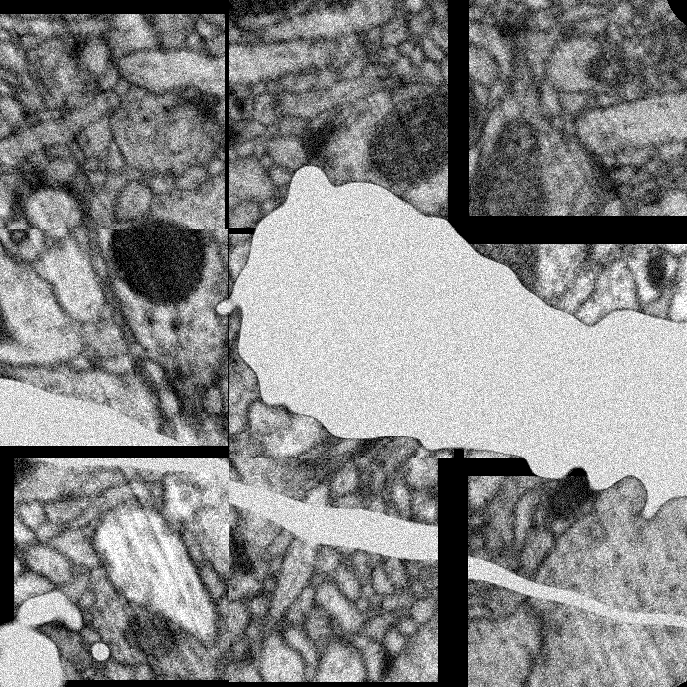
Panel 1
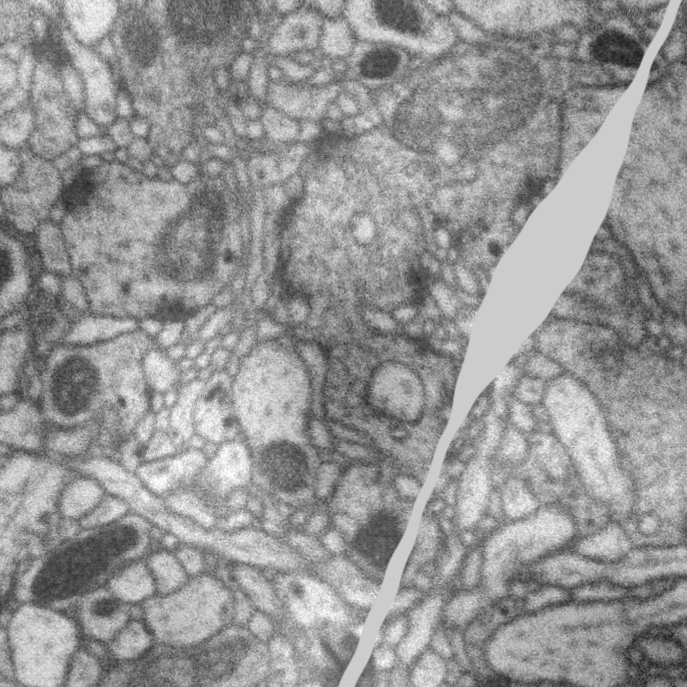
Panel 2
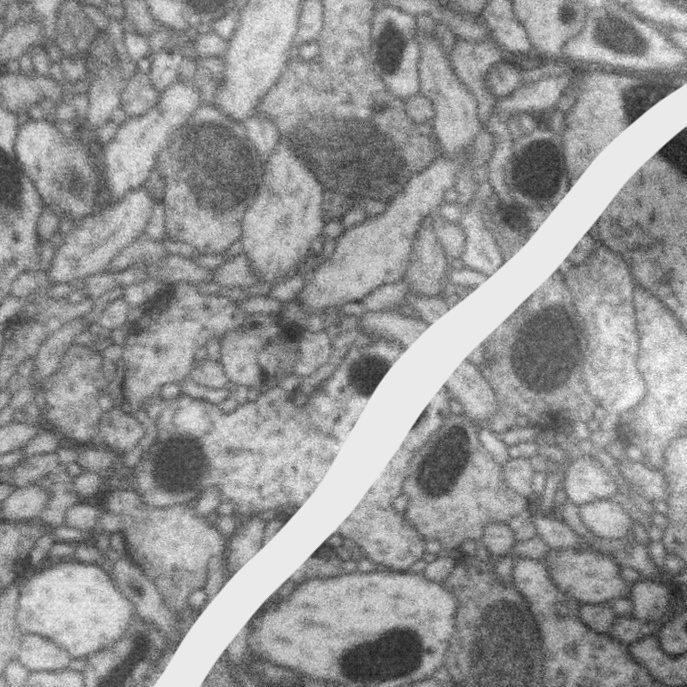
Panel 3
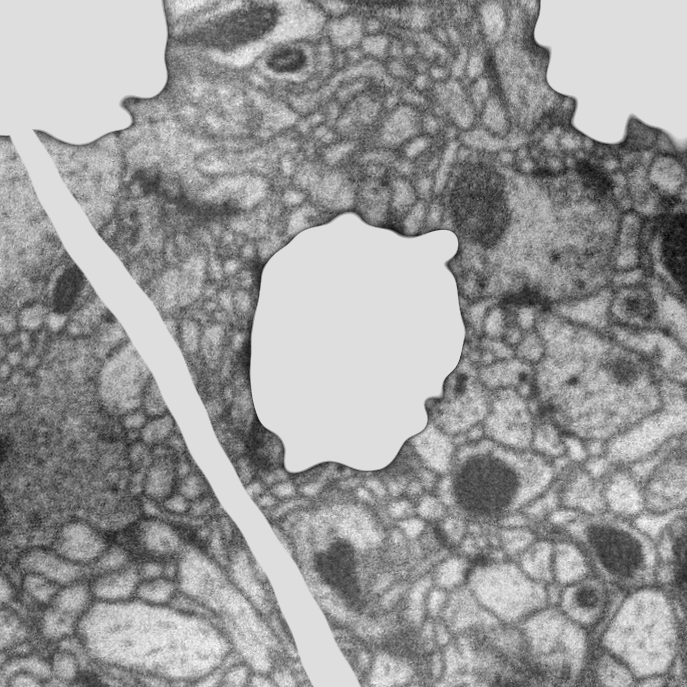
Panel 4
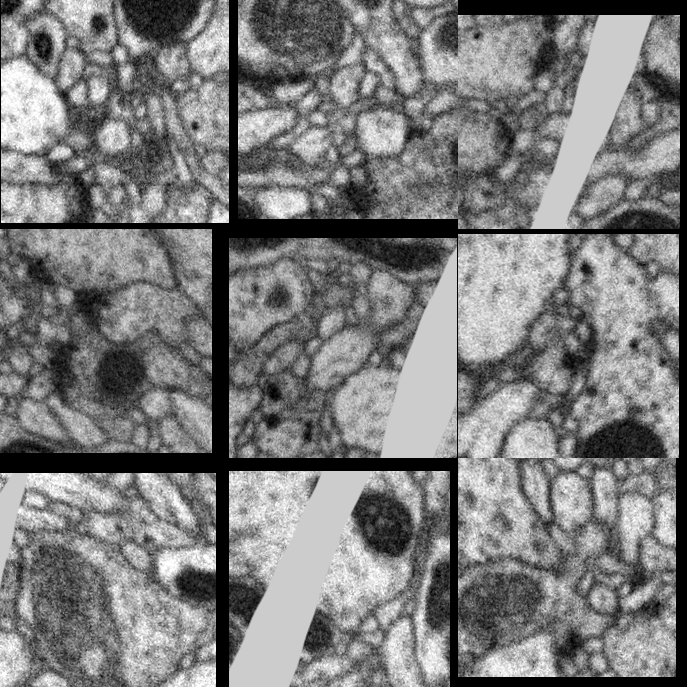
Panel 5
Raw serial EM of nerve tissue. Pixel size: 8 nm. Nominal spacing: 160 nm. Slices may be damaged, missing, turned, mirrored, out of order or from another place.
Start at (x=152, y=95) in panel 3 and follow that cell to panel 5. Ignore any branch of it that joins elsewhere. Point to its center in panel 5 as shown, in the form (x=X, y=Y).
(x=343, y=83)

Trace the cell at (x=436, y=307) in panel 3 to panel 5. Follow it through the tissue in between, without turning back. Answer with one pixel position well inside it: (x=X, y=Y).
(x=81, y=428)

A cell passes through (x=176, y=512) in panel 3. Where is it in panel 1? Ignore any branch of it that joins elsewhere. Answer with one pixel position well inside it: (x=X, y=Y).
(x=66, y=267)

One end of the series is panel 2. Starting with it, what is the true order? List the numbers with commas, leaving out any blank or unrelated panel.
2, 4, 1, 5, 3

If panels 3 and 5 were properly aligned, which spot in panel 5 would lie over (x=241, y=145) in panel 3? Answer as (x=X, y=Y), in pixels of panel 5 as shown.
(x=327, y=2)

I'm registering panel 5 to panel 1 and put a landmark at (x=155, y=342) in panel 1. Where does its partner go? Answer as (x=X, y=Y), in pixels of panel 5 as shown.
(x=589, y=382)

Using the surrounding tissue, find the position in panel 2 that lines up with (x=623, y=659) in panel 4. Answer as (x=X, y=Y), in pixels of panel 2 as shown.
(x=63, y=660)

